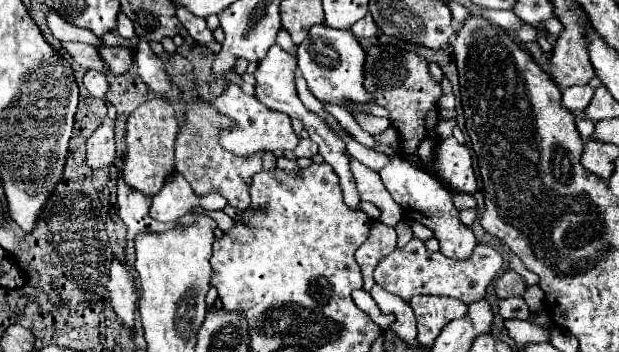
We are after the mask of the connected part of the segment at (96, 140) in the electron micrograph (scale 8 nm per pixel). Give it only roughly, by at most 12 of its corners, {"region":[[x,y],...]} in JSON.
{"region":[[101,125],[87,139],[91,169],[115,161],[113,127]]}

